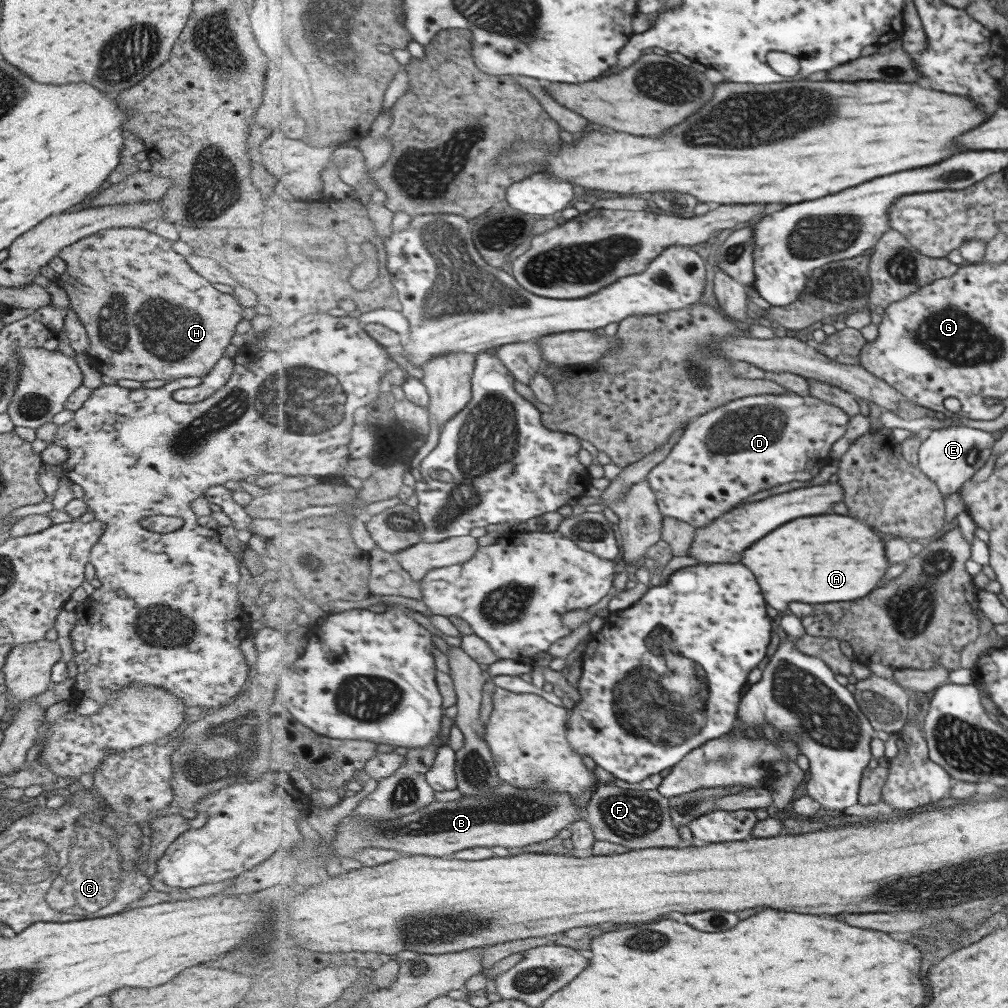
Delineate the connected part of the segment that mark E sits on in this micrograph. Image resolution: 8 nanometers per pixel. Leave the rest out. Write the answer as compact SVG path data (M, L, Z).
M958 426L936 429L932 431L921 448L919 466L938 483L938 486L941 486L942 494L950 496L960 491L960 486L964 485L972 474L976 474L976 470L984 466L984 462L992 454L994 442L996 438L992 436L992 432L974 427Z

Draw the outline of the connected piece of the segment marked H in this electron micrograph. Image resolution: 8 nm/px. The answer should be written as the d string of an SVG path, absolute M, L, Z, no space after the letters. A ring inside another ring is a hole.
M112 228L82 238L74 245L66 246L57 255L67 264L57 283L66 291L69 306L84 325L90 341L90 363L102 375L114 380L128 379L138 382L202 378L212 371L230 346L236 325L242 320L244 306L233 295L218 292L212 284L193 272L185 257L174 252L171 243L147 229ZM90 260L100 266L106 288L90 288Z

